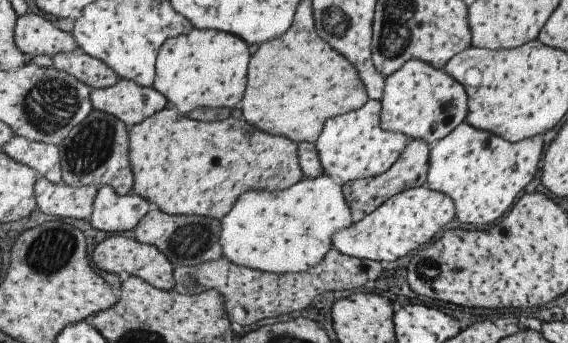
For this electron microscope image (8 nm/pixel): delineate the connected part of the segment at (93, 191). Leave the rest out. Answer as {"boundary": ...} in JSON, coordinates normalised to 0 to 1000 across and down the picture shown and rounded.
{"boundary":[[[74,513],[65,516],[60,545],[62,589],[72,618],[144,641],[158,638],[171,560],[173,548],[167,542],[92,536]]]}

